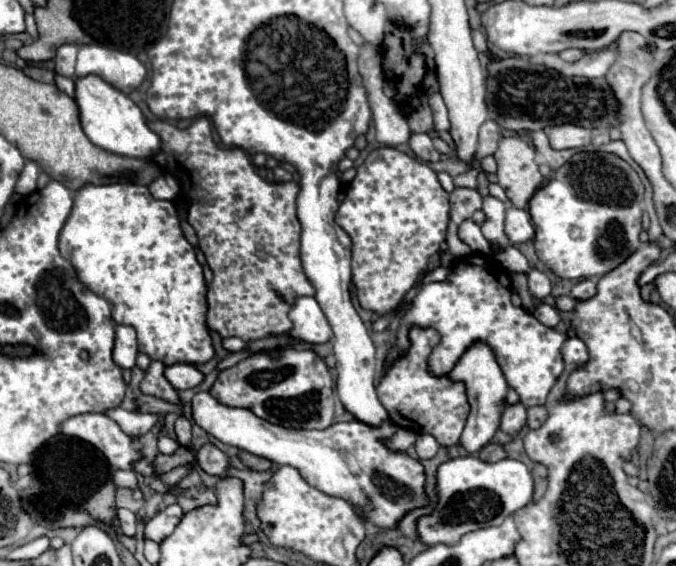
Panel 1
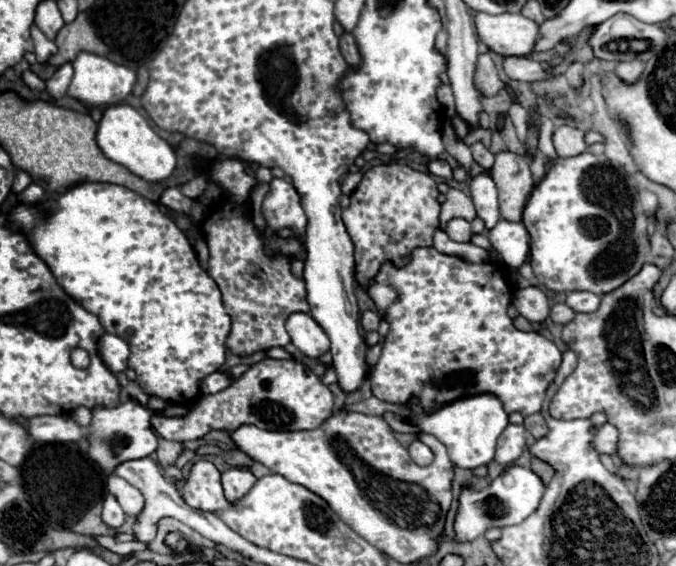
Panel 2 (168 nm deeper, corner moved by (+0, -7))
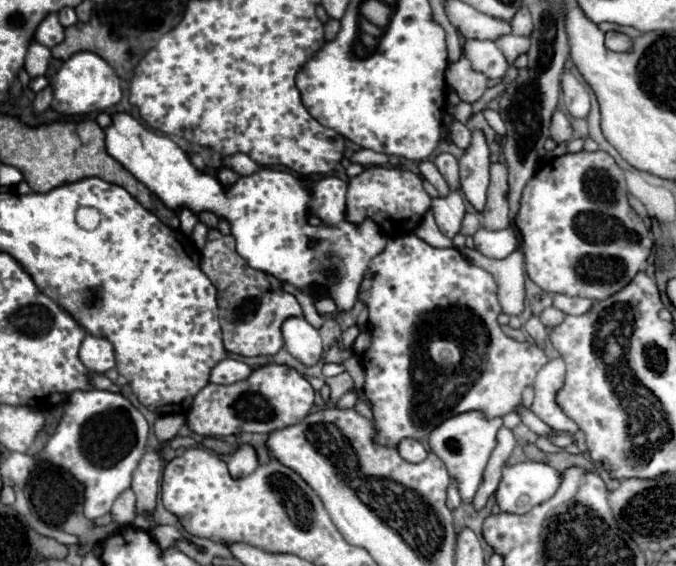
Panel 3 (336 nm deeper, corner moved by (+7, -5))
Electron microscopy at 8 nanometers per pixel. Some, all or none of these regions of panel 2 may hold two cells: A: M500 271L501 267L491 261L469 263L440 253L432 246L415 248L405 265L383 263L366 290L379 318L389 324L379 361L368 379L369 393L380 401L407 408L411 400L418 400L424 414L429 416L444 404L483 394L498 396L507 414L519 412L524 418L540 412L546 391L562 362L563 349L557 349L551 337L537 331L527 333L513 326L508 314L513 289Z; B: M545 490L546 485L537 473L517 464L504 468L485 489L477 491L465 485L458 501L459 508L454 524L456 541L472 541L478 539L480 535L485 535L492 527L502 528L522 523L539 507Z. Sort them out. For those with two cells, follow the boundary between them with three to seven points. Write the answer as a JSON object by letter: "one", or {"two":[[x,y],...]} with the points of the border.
{"A":"one","B":"one"}

